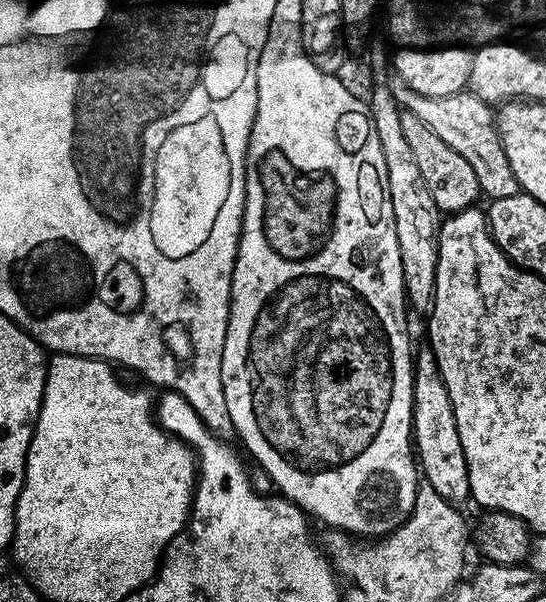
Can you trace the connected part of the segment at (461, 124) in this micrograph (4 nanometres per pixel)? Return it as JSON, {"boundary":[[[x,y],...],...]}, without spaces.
{"boundary":[[[398,78],[390,81],[391,93],[400,109],[417,114],[445,146],[453,146],[469,166],[473,166],[473,174],[477,174],[480,193],[488,201],[497,198],[509,198],[521,191],[517,178],[513,174],[513,166],[509,166],[509,158],[505,158],[505,146],[499,137],[499,126],[492,105],[486,104],[477,94],[464,90],[457,94],[449,94],[445,98],[425,98],[411,92]]]}

